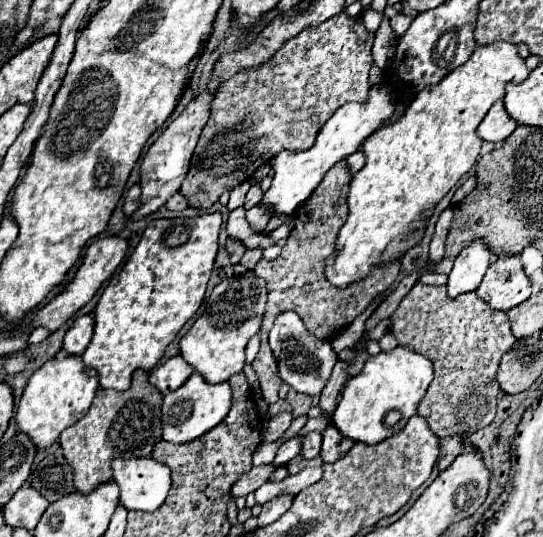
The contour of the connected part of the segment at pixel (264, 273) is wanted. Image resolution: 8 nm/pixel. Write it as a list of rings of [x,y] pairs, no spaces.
[[[345,161],[337,163],[325,175],[325,181],[317,187],[313,197],[309,197],[309,201],[305,205],[301,205],[301,209],[295,213],[295,229],[287,237],[287,243],[281,249],[279,257],[273,261],[261,259],[255,267],[257,277],[263,277],[267,281],[267,289],[269,289],[269,299],[267,299],[267,307],[265,307],[263,327],[261,327],[261,349],[253,361],[253,369],[261,381],[261,395],[267,405],[273,405],[279,399],[277,389],[283,383],[277,373],[277,361],[267,345],[269,329],[279,313],[295,311],[311,335],[315,335],[319,339],[327,339],[327,337],[335,335],[337,331],[345,329],[347,325],[351,325],[351,321],[357,315],[361,315],[369,307],[369,303],[375,297],[379,297],[399,275],[399,263],[393,263],[393,265],[385,265],[383,269],[381,267],[371,269],[371,273],[363,281],[357,281],[345,289],[333,287],[325,279],[325,275],[323,275],[325,259],[335,251],[337,233],[349,213],[347,205],[349,181],[351,181],[351,175],[349,175],[347,163]]]

